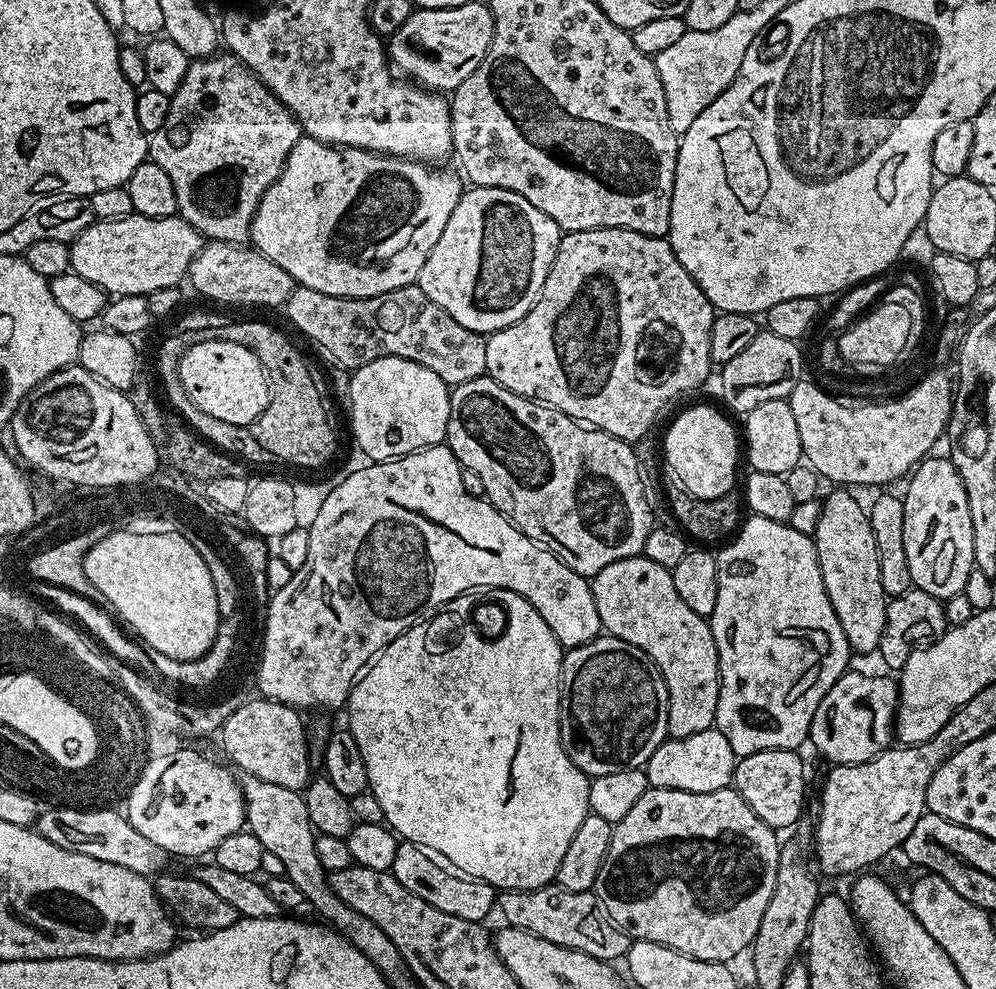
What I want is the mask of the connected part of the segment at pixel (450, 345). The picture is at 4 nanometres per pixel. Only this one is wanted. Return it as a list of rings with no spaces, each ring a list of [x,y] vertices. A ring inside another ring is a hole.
[[[407,284],[405,288],[390,290],[370,298],[350,298],[349,296],[331,296],[318,290],[293,287],[286,305],[288,320],[308,340],[313,340],[332,360],[337,360],[347,370],[355,370],[374,362],[378,358],[397,356],[410,362],[418,362],[434,374],[438,374],[450,386],[470,382],[486,373],[486,339],[481,333],[466,330],[462,322],[454,322],[442,306],[430,302],[424,291],[416,284]]]

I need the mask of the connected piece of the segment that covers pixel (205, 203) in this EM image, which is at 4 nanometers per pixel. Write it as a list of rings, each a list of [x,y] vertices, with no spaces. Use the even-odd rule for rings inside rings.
[[[217,54],[208,56],[204,60],[192,60],[186,70],[186,78],[182,78],[182,86],[171,98],[170,114],[166,114],[165,124],[157,132],[151,133],[148,141],[148,154],[151,163],[162,166],[162,170],[166,170],[170,182],[174,182],[177,213],[187,224],[194,226],[194,230],[198,230],[205,241],[221,240],[243,245],[252,235],[252,219],[258,210],[258,202],[262,202],[262,194],[266,194],[266,190],[276,181],[278,174],[282,174],[290,150],[294,150],[294,146],[300,141],[302,135],[300,123],[297,122],[290,110],[286,110],[286,106],[280,99],[237,56],[231,54]]]

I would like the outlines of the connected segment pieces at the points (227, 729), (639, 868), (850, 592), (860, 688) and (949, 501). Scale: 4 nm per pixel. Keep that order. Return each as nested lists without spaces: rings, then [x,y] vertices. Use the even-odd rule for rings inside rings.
[[[255,699],[236,708],[219,730],[218,739],[224,743],[225,754],[233,760],[231,763],[237,769],[252,774],[254,778],[262,778],[265,782],[303,793],[310,779],[310,739],[306,733],[306,720],[289,704]]]
[[[649,786],[642,794],[642,798],[638,798],[638,802],[634,802],[634,806],[626,814],[626,818],[622,818],[614,825],[610,838],[610,850],[602,862],[602,870],[598,870],[594,891],[609,918],[623,932],[627,932],[629,937],[658,942],[662,946],[678,950],[690,958],[732,962],[739,952],[747,953],[751,949],[752,940],[758,934],[758,926],[762,926],[762,914],[766,914],[766,905],[770,903],[770,894],[774,894],[782,847],[781,841],[779,839],[776,841],[776,836],[778,836],[777,829],[766,826],[766,822],[762,822],[762,818],[758,818],[758,814],[754,814],[754,810],[750,810],[750,806],[746,806],[746,802],[736,792],[735,787],[729,786],[722,790],[714,790],[710,794],[694,794],[686,790],[666,790]],[[660,816],[662,816],[662,832],[658,832],[658,826],[654,826],[660,822]],[[730,832],[740,832],[740,838],[726,840],[726,836]]]
[[[832,491],[836,492],[823,497],[814,533],[822,582],[826,586],[830,606],[834,606],[834,614],[838,614],[838,622],[842,622],[842,630],[846,630],[853,653],[875,653],[886,626],[889,597],[884,595],[882,574],[878,574],[878,546],[874,542],[874,530],[868,521],[865,505],[860,505],[848,493],[851,491]]]
[[[849,670],[826,690],[810,722],[808,740],[829,761],[829,765],[870,762],[894,740],[896,705],[900,703],[897,681],[888,676],[871,676],[868,672]]]
[[[929,455],[916,465],[907,477],[904,501],[904,541],[906,562],[910,562],[910,578],[915,587],[940,601],[963,592],[966,578],[974,566],[974,530],[970,530],[970,506],[966,502],[966,486],[947,455]]]

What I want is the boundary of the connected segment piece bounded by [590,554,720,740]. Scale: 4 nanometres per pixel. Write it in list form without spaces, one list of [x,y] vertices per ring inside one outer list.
[[[641,554],[610,562],[610,566],[591,577],[590,583],[594,594],[594,606],[598,606],[598,618],[603,631],[609,636],[616,636],[622,642],[630,642],[630,646],[645,652],[660,671],[660,677],[666,682],[669,737],[673,740],[686,738],[690,734],[698,734],[713,727],[720,693],[720,663],[712,626],[705,617],[694,614],[694,610],[690,610],[690,606],[686,606],[682,598],[678,598],[671,571],[658,566],[658,562],[650,562]]]

